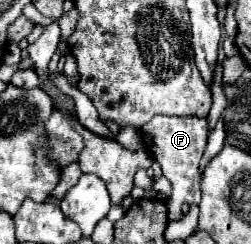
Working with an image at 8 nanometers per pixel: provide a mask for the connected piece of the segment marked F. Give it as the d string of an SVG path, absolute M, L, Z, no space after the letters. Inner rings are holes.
M154 117L142 127L142 143L144 149L154 157L154 161L162 167L164 177L172 183L172 195L168 199L168 219L178 221L182 215L182 205L200 203L200 157L204 153L208 139L206 119L198 117Z

